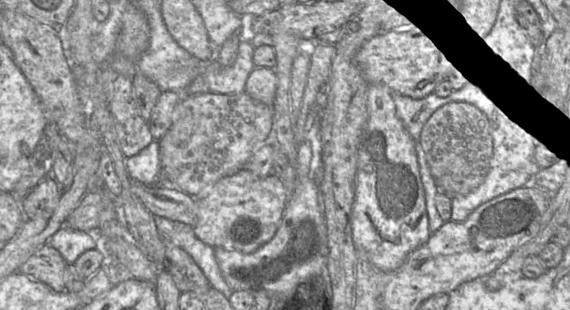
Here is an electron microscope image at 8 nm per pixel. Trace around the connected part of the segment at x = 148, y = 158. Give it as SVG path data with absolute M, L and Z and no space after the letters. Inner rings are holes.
M154 140L137 155L125 160L129 176L145 185L159 184L161 171L159 143Z

